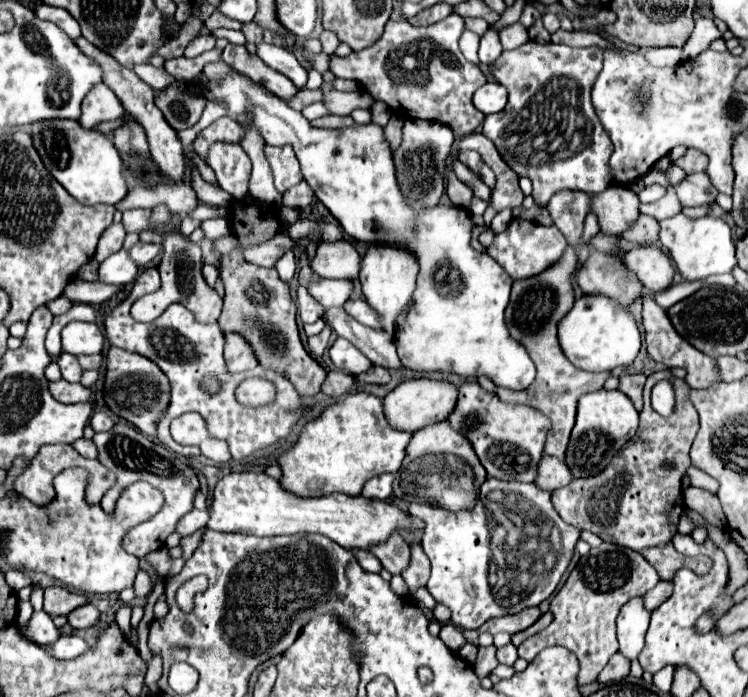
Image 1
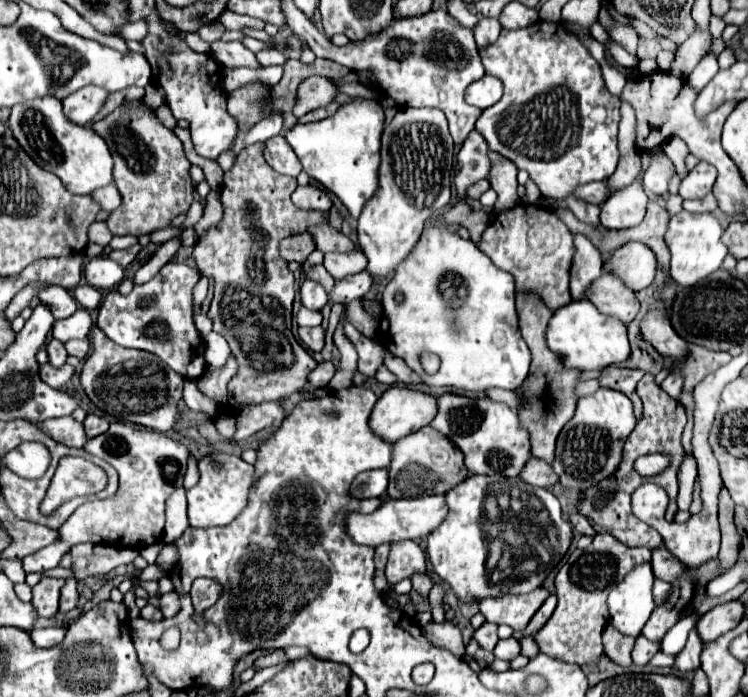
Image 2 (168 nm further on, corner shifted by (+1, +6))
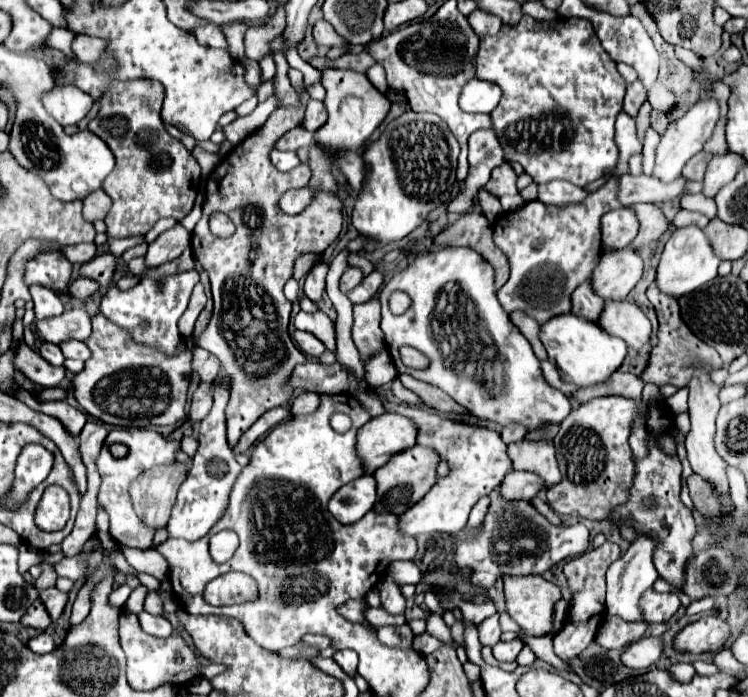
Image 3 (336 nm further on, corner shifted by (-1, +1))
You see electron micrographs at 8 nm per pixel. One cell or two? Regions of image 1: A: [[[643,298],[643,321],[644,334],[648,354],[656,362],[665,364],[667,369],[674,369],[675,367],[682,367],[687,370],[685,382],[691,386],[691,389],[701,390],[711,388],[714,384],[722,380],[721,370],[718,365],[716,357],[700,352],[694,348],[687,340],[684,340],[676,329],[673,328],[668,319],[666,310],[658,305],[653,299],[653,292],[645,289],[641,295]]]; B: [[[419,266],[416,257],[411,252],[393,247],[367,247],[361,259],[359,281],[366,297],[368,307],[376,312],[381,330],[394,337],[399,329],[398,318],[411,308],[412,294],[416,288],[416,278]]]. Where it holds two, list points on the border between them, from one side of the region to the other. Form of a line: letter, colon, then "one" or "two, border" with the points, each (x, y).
A: one
B: one

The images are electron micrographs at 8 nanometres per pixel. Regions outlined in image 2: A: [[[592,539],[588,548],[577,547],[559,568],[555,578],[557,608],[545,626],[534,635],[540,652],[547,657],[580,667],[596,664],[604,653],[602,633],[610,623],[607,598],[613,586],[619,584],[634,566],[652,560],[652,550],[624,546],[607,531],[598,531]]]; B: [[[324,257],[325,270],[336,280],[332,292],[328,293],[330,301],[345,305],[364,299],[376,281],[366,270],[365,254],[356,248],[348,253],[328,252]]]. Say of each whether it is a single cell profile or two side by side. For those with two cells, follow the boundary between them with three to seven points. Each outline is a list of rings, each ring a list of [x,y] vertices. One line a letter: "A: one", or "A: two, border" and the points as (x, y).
A: one
B: two, border (365, 270), (363, 269), (336, 280)

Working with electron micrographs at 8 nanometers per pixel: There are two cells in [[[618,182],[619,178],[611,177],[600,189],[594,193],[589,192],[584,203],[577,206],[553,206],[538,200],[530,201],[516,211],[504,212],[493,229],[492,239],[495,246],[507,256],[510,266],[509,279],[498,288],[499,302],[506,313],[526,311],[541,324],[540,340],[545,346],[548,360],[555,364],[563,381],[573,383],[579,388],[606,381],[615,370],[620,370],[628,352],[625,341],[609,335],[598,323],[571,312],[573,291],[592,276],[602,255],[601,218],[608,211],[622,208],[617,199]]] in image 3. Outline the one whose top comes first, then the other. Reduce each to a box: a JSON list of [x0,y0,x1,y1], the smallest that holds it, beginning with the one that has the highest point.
[[493,176,622,326],[540,312,628,388]]

